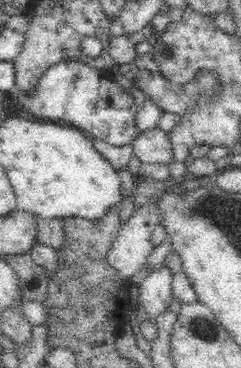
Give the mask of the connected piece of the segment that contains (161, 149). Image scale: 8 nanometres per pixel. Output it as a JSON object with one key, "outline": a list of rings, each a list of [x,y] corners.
{"outline":[[[157,126],[138,135],[132,141],[133,155],[142,163],[164,163],[173,161],[171,147],[167,140],[167,132],[160,131]]]}

